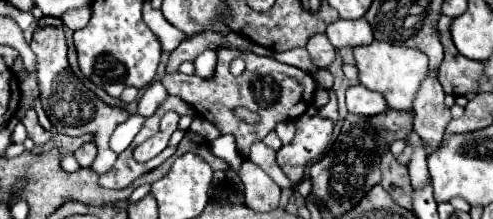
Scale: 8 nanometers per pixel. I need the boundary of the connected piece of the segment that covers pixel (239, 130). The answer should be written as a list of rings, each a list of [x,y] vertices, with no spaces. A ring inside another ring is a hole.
[[[227,48],[217,50],[217,70],[211,80],[201,80],[199,76],[187,76],[181,72],[171,72],[165,74],[161,82],[169,94],[185,100],[201,118],[215,124],[223,134],[233,134],[237,138],[237,152],[241,154],[241,158],[247,158],[249,146],[255,140],[263,140],[275,128],[277,122],[295,120],[301,114],[305,114],[309,104],[313,102],[313,92],[315,92],[315,80],[311,78],[311,74],[295,66],[281,64],[269,56],[257,56],[253,52],[239,52]],[[233,58],[243,58],[247,64],[241,76],[233,76],[229,72],[229,64]],[[239,106],[257,112],[261,120],[257,124],[243,122],[241,118],[235,116],[235,108]]]

